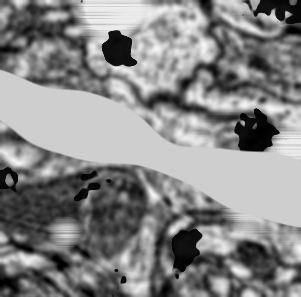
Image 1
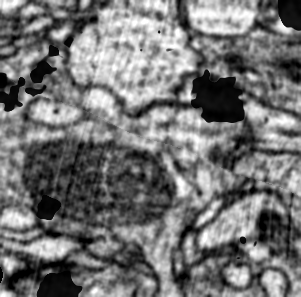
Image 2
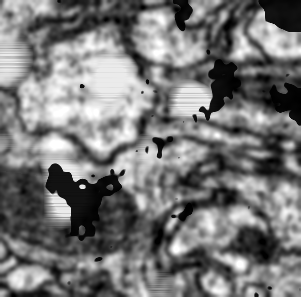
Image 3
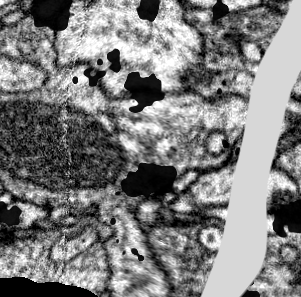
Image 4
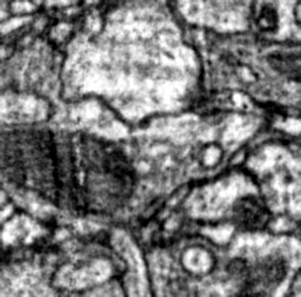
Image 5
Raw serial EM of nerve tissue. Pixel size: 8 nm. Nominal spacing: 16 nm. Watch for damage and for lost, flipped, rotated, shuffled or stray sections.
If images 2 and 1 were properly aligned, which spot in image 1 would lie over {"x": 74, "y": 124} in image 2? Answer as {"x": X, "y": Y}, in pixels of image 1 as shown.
{"x": 36, "y": 167}

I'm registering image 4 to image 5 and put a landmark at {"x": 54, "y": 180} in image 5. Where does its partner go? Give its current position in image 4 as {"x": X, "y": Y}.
{"x": 46, "y": 165}

